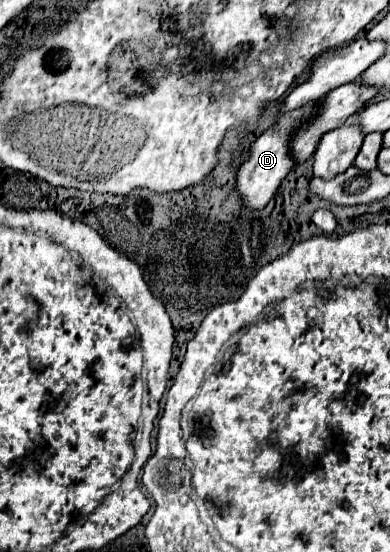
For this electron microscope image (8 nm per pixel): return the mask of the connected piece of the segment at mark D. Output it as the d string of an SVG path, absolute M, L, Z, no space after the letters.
M307 104L303 108L297 108L293 112L285 112L277 126L273 126L271 130L263 132L241 156L241 168L237 170L237 180L235 180L235 188L239 198L243 200L243 206L249 210L261 210L263 204L267 204L269 200L273 200L275 192L279 190L281 182L285 180L285 176L289 174L289 170L293 168L293 160L287 148L289 142L289 134L299 126L299 122L307 120L313 114L313 106L315 104Z

